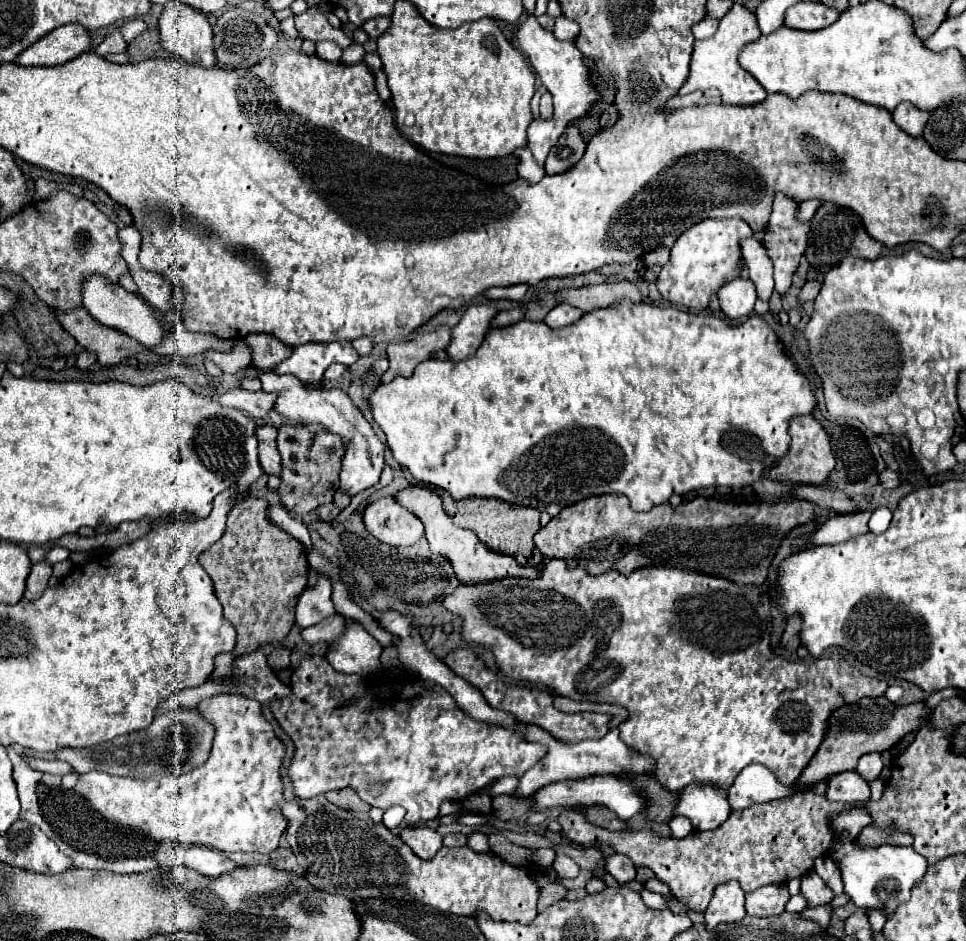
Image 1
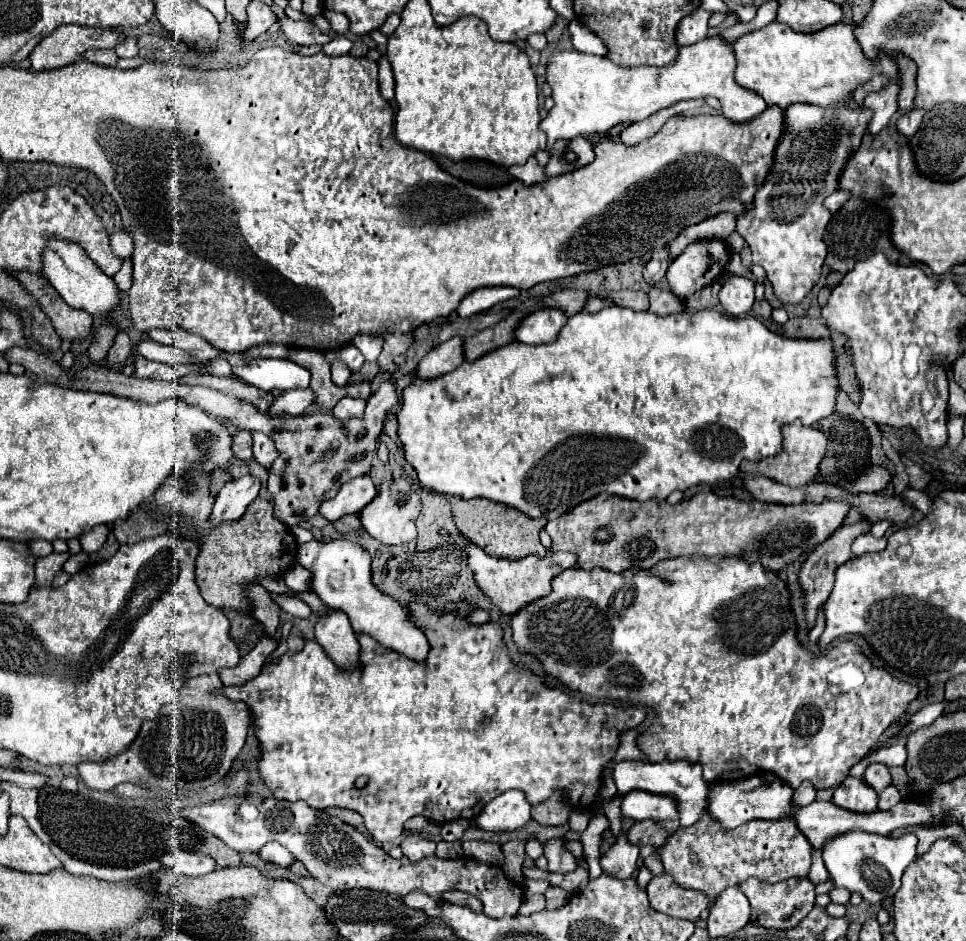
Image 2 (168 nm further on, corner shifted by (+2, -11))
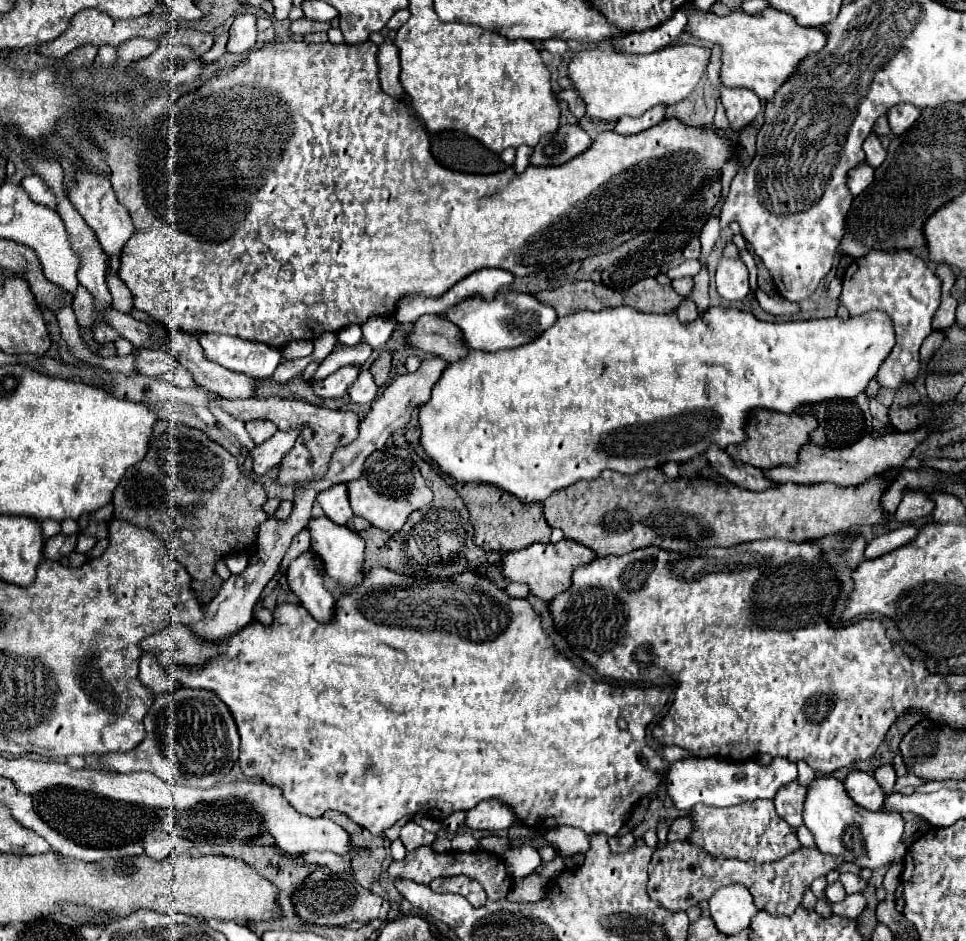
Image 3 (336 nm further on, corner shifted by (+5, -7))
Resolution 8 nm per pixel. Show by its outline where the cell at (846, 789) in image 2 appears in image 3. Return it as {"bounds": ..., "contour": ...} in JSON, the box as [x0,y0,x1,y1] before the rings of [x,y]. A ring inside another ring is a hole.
{"bounds":[843,770,885,810],"contour":[[[853,770],[847,774],[843,784],[845,784],[845,792],[857,806],[861,806],[865,810],[881,810],[885,792],[877,784],[877,780],[873,780],[871,774]]]}

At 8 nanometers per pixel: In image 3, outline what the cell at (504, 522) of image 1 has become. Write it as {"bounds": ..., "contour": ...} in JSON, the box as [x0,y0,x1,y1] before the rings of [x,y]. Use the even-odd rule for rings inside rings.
{"bounds":[457,484,551,552],"contour":[[[457,484],[457,490],[469,510],[469,520],[475,528],[475,544],[483,550],[511,552],[523,550],[535,542],[549,542],[551,528],[543,518],[541,504],[523,504],[509,492],[493,488],[491,484]]]}

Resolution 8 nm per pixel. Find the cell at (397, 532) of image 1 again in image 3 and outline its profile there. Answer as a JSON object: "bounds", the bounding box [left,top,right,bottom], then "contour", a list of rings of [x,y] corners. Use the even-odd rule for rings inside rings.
{"bounds":[349,446,433,532],"contour":[[[387,446],[387,450],[373,452],[365,462],[365,472],[361,480],[349,482],[349,502],[355,516],[371,522],[371,526],[385,532],[399,532],[413,510],[427,508],[433,494],[427,488],[417,464],[421,458],[409,446]]]}

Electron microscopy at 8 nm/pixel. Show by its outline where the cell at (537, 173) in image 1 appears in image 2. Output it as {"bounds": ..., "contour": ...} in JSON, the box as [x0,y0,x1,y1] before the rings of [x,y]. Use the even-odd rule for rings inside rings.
{"bounds":[508,158,546,186],"contour":[[[530,158],[530,160],[528,160],[526,164],[522,164],[522,166],[510,166],[508,172],[510,172],[514,178],[522,180],[526,186],[538,184],[538,182],[542,182],[542,180],[546,178],[544,168],[538,166],[538,162],[536,162],[534,158]]]}

